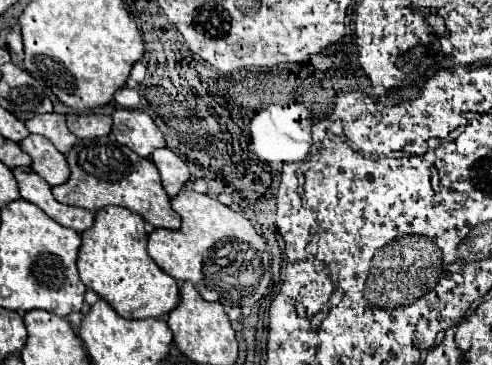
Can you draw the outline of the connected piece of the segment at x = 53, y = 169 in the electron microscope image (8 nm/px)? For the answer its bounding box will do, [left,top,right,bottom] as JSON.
[19,135,69,185]

